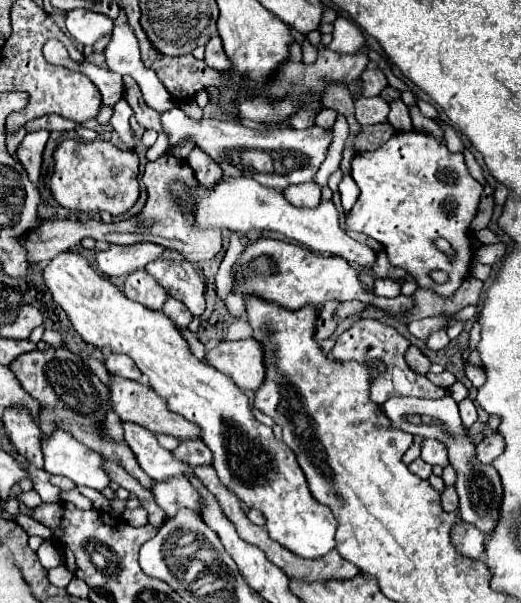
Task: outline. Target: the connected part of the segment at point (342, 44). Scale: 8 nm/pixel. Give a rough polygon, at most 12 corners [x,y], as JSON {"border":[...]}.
{"border":[[344,17],[333,23],[332,43],[338,53],[356,53],[366,45],[360,29]]}

